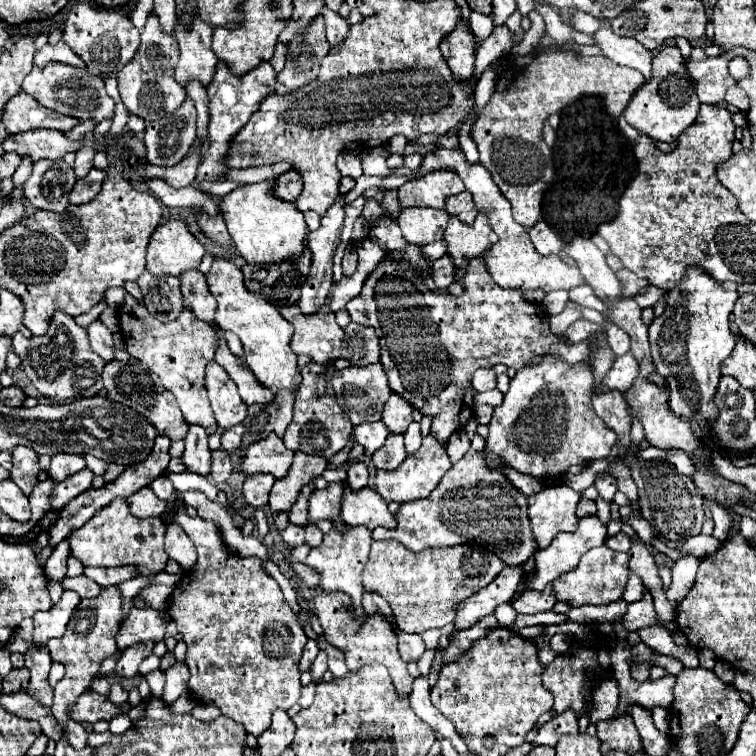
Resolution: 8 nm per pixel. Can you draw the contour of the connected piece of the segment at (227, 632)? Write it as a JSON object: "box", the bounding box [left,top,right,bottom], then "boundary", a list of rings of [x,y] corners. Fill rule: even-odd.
{"box":[162,502,306,736],"boundary":[[[180,502],[162,518],[180,524],[198,550],[194,570],[184,576],[180,588],[174,588],[168,608],[188,644],[188,686],[202,702],[216,704],[224,716],[260,736],[276,708],[290,708],[300,698],[298,662],[306,634],[276,580],[262,570],[262,560],[232,556],[218,538],[216,526],[204,518],[190,518]]]}

